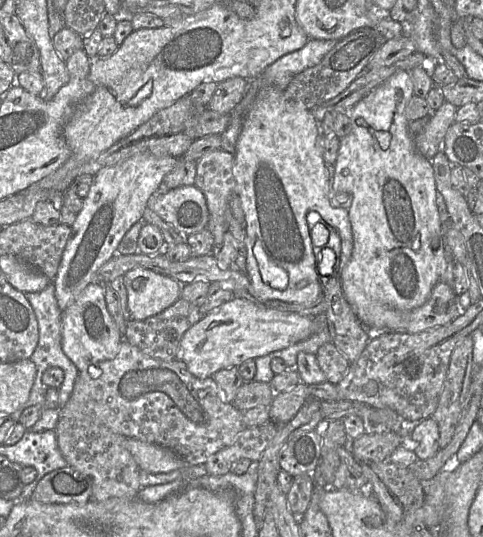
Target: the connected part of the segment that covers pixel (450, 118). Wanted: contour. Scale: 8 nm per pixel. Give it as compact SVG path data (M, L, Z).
M445 101L439 109L432 111L423 131L414 136L417 151L428 160L443 151L444 138L455 122L456 112L457 107Z

